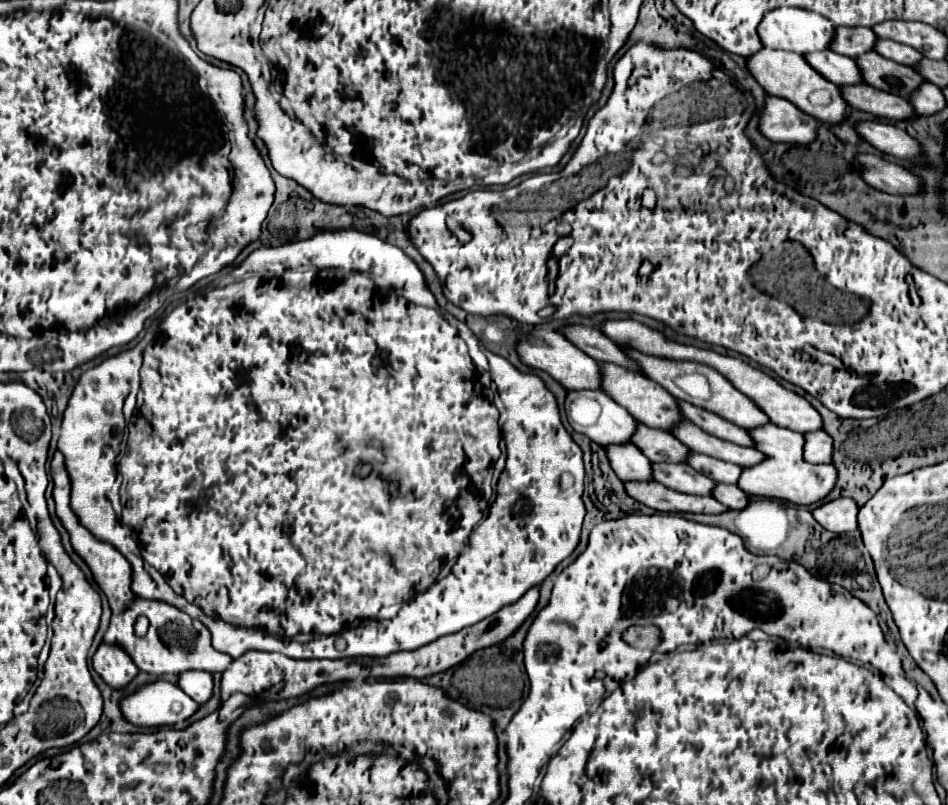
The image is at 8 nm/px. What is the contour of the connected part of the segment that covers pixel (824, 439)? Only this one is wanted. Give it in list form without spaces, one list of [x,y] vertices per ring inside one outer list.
[[[823,430],[817,432],[807,432],[805,436],[805,462],[811,464],[829,464],[831,462],[831,452],[833,452],[833,440],[827,436]]]

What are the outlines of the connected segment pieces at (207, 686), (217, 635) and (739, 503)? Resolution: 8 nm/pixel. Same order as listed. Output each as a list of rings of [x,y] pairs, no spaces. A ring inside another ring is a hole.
[[[183,672],[179,676],[177,686],[191,696],[197,704],[203,704],[211,698],[213,692],[213,678],[209,672]]]
[[[357,230],[321,232],[309,240],[289,242],[275,248],[261,246],[253,250],[239,268],[233,270],[233,276],[243,280],[237,280],[223,288],[209,290],[205,294],[197,294],[195,300],[179,302],[169,314],[169,324],[165,316],[159,324],[159,332],[147,344],[145,350],[138,344],[83,372],[63,414],[61,436],[57,444],[59,452],[65,456],[65,468],[71,480],[71,506],[81,524],[89,528],[89,532],[93,532],[95,538],[113,544],[121,554],[131,552],[129,550],[129,530],[131,530],[133,540],[139,546],[141,558],[147,564],[153,564],[153,568],[163,576],[165,584],[169,584],[175,594],[183,596],[189,604],[193,604],[203,612],[191,616],[199,618],[209,628],[215,650],[229,654],[231,658],[239,658],[247,650],[263,650],[263,652],[281,652],[289,658],[307,658],[307,660],[353,658],[353,656],[381,658],[401,650],[417,650],[441,636],[455,634],[467,626],[473,626],[483,618],[495,614],[499,608],[517,602],[531,586],[541,584],[555,570],[555,566],[577,548],[585,516],[585,506],[581,500],[585,480],[583,452],[573,442],[569,432],[563,428],[555,396],[545,388],[541,378],[533,374],[521,374],[505,358],[489,352],[483,346],[484,355],[487,351],[489,368],[473,366],[473,360],[467,354],[465,343],[466,330],[469,329],[463,321],[444,313],[439,308],[422,272],[419,272],[415,262],[407,258],[397,246]],[[477,370],[491,372],[491,380],[497,384],[497,392],[507,408],[507,422],[503,428],[507,444],[507,464],[499,476],[497,498],[491,504],[489,516],[485,520],[483,510],[487,510],[491,502],[493,460],[497,460],[501,454],[499,450],[501,432],[497,426],[497,408],[493,408],[493,402],[489,398],[479,398],[475,394],[479,374]],[[138,374],[141,378],[141,388],[137,394],[135,414],[127,424],[129,432],[127,450],[125,456],[121,458],[121,470],[119,470],[123,476],[121,504],[123,504],[123,524],[127,526],[125,528],[115,518],[115,512],[107,498],[107,490],[115,482],[115,458],[121,450],[121,440],[125,432],[125,420],[121,408],[125,398],[129,396],[129,380],[131,376]],[[453,558],[457,558],[457,562],[451,568],[451,572],[445,576],[445,580],[437,580],[441,568]],[[393,604],[403,604],[393,618],[377,616],[383,606]],[[339,638],[347,642],[347,648],[339,650],[335,646]]]
[[[715,484],[711,496],[731,510],[741,510],[749,502],[749,496],[741,492],[735,484]]]

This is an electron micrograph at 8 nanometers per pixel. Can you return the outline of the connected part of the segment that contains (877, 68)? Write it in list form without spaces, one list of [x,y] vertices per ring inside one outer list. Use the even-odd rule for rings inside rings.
[[[865,52],[865,56],[857,56],[855,60],[861,68],[861,76],[865,76],[865,84],[903,98],[925,82],[911,66],[887,60],[877,52]]]

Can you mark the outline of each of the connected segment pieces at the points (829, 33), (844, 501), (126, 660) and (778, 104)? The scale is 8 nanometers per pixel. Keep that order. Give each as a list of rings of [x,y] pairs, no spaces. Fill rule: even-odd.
[[[775,8],[773,12],[767,12],[763,16],[757,32],[765,48],[807,54],[807,52],[827,50],[833,38],[835,26],[829,20],[825,20],[825,16],[817,16],[815,12],[805,12],[803,8]]]
[[[837,498],[813,510],[813,518],[829,532],[843,534],[857,530],[859,506],[849,498]]]
[[[101,642],[93,656],[93,670],[111,686],[123,688],[137,676],[137,666],[117,644]]]
[[[765,96],[765,106],[759,116],[759,132],[771,140],[771,142],[783,142],[783,144],[809,144],[815,140],[817,120],[793,106],[789,100],[779,96]]]

